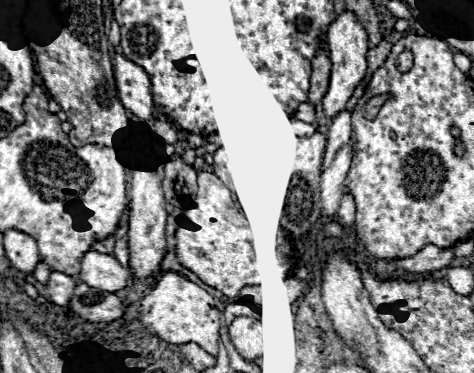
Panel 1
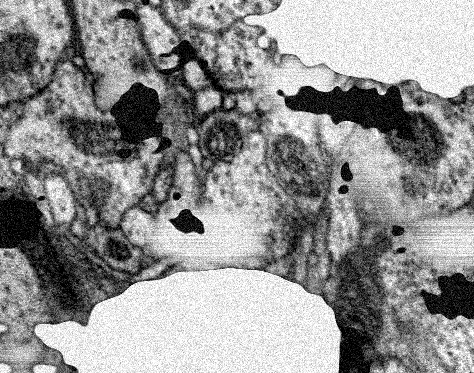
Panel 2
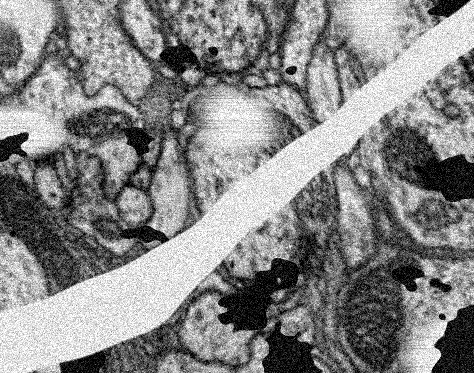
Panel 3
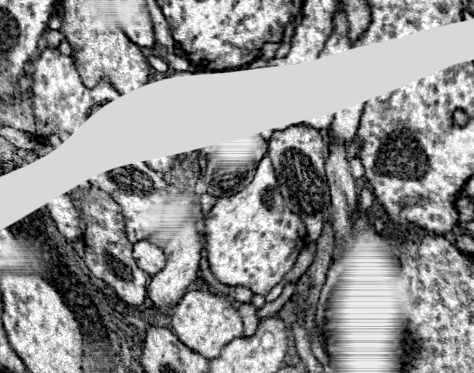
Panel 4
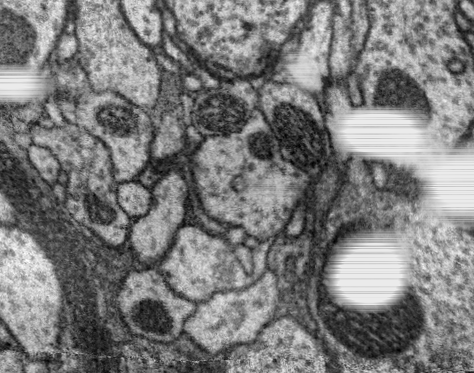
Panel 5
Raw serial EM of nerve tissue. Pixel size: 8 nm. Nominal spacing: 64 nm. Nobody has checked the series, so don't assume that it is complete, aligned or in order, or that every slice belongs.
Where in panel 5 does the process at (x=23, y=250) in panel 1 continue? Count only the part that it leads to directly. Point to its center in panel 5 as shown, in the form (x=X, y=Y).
(x=48, y=167)

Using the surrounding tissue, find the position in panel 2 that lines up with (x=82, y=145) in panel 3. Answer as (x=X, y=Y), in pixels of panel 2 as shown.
(x=94, y=161)

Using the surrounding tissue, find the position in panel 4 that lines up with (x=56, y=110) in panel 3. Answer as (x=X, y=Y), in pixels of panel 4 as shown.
(x=58, y=96)

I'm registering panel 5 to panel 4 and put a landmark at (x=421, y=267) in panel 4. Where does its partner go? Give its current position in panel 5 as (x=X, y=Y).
(x=410, y=231)

